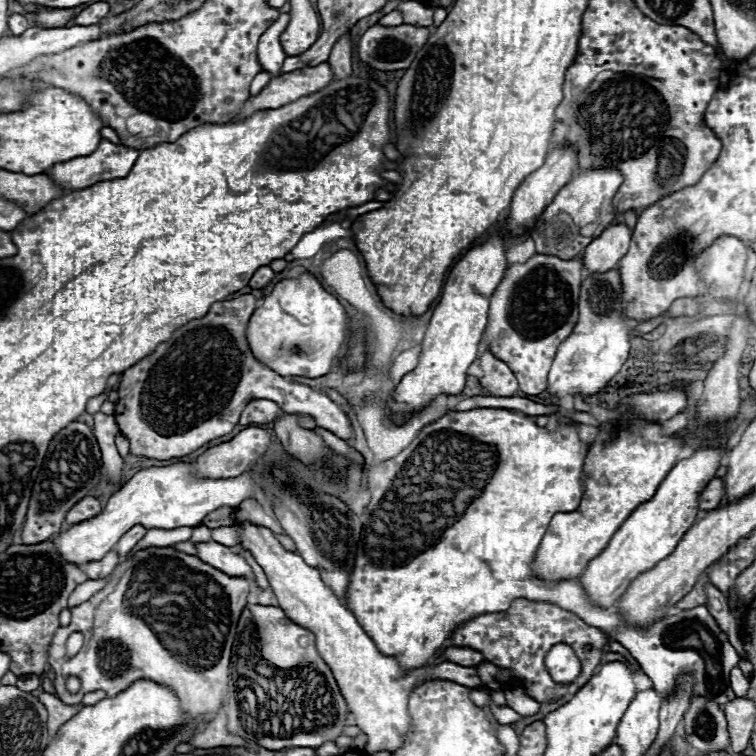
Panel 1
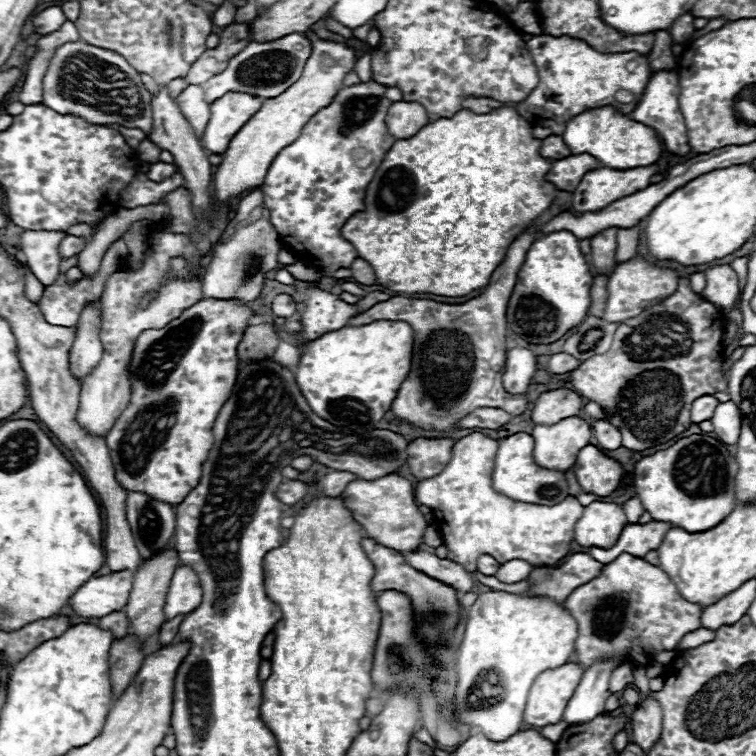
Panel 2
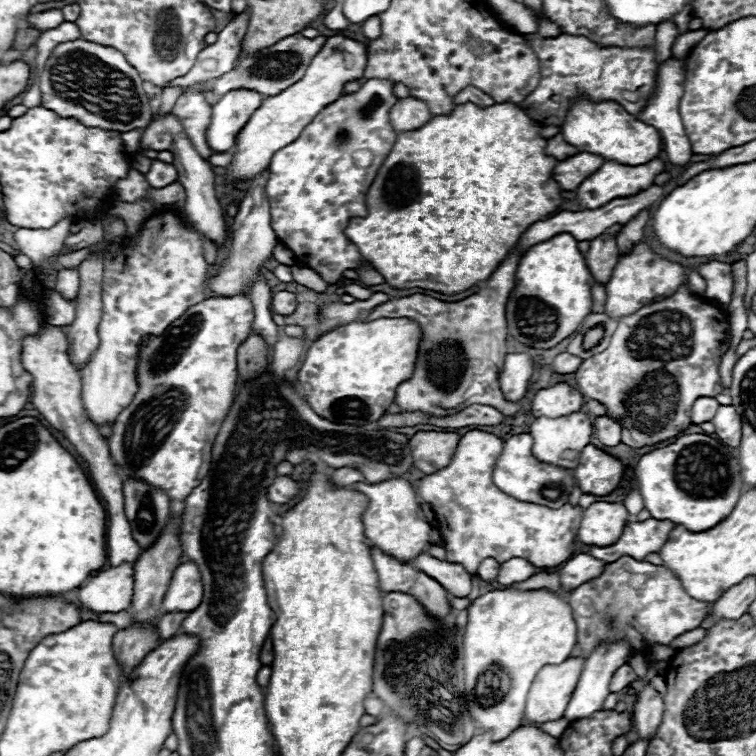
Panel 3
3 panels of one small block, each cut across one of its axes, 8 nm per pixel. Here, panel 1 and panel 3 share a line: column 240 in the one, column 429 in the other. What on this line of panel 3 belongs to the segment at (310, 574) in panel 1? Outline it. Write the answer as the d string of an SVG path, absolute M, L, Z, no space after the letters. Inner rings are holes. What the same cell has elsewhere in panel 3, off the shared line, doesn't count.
M392 478L388 482L380 482L380 484L358 482L358 484L354 484L354 488L358 488L362 494L366 494L370 498L368 510L362 514L362 522L364 522L364 534L372 546L380 548L384 554L388 554L400 562L412 562L416 556L426 552L426 548L430 546L432 526L424 518L416 492L410 482L406 482L402 478Z

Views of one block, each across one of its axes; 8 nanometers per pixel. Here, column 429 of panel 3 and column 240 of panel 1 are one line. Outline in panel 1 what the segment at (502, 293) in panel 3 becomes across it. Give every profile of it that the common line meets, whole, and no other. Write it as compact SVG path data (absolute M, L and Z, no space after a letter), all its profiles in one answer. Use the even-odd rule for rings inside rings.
M244 294L234 300L214 302L204 318L192 320L178 328L170 340L158 344L158 348L150 356L146 356L144 360L140 360L122 374L118 390L120 402L116 406L114 416L120 432L130 440L132 454L152 460L172 460L188 456L190 452L198 450L210 440L232 432L232 428L238 424L242 408L250 400L272 400L286 414L312 416L320 428L330 430L332 434L346 442L354 440L354 428L350 418L326 394L278 376L252 356L246 342L246 324L254 310L256 298L252 294Z

